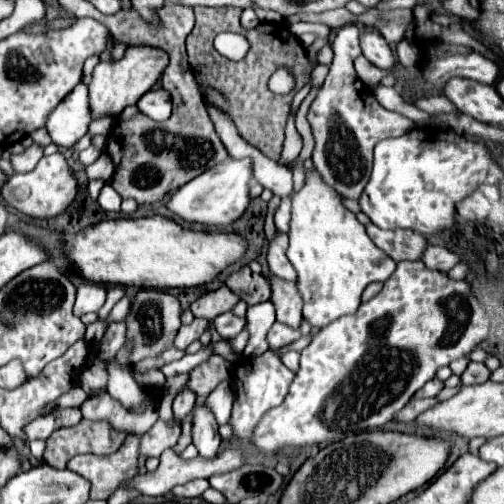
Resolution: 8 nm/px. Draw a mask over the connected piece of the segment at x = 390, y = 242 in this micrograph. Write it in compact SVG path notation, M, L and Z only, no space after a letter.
M372 222L366 226L370 240L392 260L418 260L426 248L426 238L412 230L382 230Z

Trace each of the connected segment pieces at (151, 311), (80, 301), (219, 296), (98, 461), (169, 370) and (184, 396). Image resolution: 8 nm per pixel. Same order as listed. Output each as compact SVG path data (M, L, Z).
M140 288L134 298L132 298L132 306L130 312L126 316L126 340L132 342L130 348L130 362L136 364L142 358L148 356L160 356L166 348L172 348L176 332L180 328L180 302L176 296L166 294L162 290L154 290L154 288Z
M84 280L76 292L74 314L82 316L86 312L98 312L100 306L104 304L104 300L106 300L106 286Z
M226 286L204 294L202 298L198 298L196 302L192 302L190 310L196 318L206 318L206 320L214 320L216 316L228 312L240 298L236 294L232 294Z
M128 436L122 450L110 456L82 454L72 458L67 468L92 482L90 500L108 500L118 482L138 474L138 436Z
M206 348L206 350L200 350L200 352L196 352L196 354L186 354L182 360L176 360L176 362L170 362L170 364L162 366L160 372L162 372L166 378L176 376L176 374L186 374L186 372L190 372L194 366L202 364L208 356L210 356L210 350L208 350L208 348Z
M182 390L176 398L174 398L174 404L172 404L172 410L174 410L174 416L178 420L182 420L186 414L192 412L196 404L196 394L192 390Z

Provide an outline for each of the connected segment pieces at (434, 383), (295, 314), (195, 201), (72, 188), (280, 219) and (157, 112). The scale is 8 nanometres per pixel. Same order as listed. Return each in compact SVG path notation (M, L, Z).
M432 378L430 382L426 382L426 386L422 386L422 390L418 390L418 394L414 394L414 398L430 398L430 396L436 396L442 388L444 388L444 384L438 378Z
M270 276L272 304L276 306L276 320L300 330L302 324L302 298L296 290L296 282L286 282Z
M226 158L212 170L206 170L192 182L184 184L180 190L174 192L168 208L184 218L186 222L200 222L206 226L228 226L236 222L250 204L250 180L252 180L252 162L250 158Z
M52 154L52 156L42 156L38 166L32 172L18 172L14 174L2 188L2 198L14 206L16 210L36 216L36 218L46 218L46 216L56 216L64 212L70 202L76 196L76 180L70 174L70 168L64 160L62 154Z
M290 198L282 200L280 208L276 210L276 216L274 216L274 222L276 222L276 228L280 232L290 232Z
M150 90L146 92L138 104L140 112L144 112L148 118L156 120L156 122L164 122L170 118L170 110L172 110L172 102L170 102L170 94L166 90Z

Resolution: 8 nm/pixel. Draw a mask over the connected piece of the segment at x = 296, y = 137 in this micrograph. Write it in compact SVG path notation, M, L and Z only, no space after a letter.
M290 113L288 117L285 136L282 158L279 163L281 165L289 166L298 157L303 147L302 137L296 129L295 114L293 113Z

